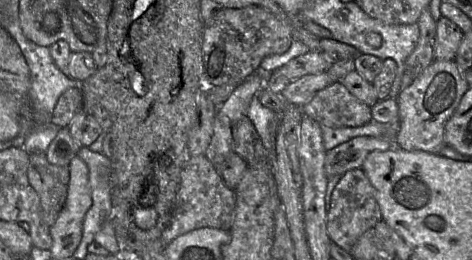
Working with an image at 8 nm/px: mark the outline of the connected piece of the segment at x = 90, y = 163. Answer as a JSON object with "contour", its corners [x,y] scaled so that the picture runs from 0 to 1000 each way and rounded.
{"contour":[[[172,562],[163,581],[189,654],[189,719],[195,788],[182,815],[174,885],[206,896],[235,812],[237,781],[237,623],[216,588],[197,585],[186,562]]]}

